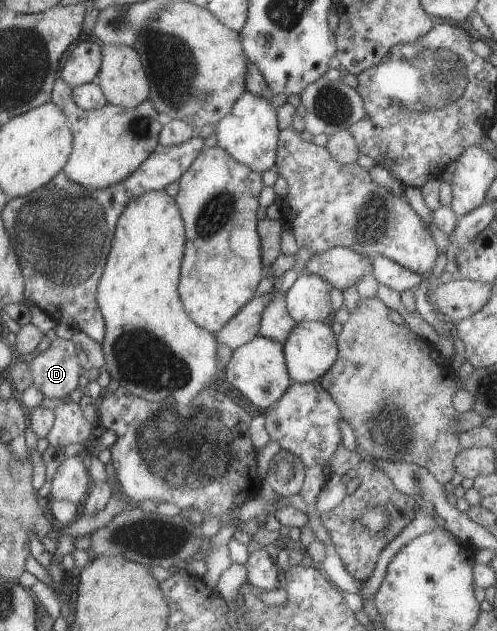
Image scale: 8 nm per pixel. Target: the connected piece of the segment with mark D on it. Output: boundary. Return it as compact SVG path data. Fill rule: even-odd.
M56 338L50 347L42 354L33 357L29 362L33 385L46 398L62 399L69 396L73 390L79 388L81 365L77 356L76 346L72 340Z

